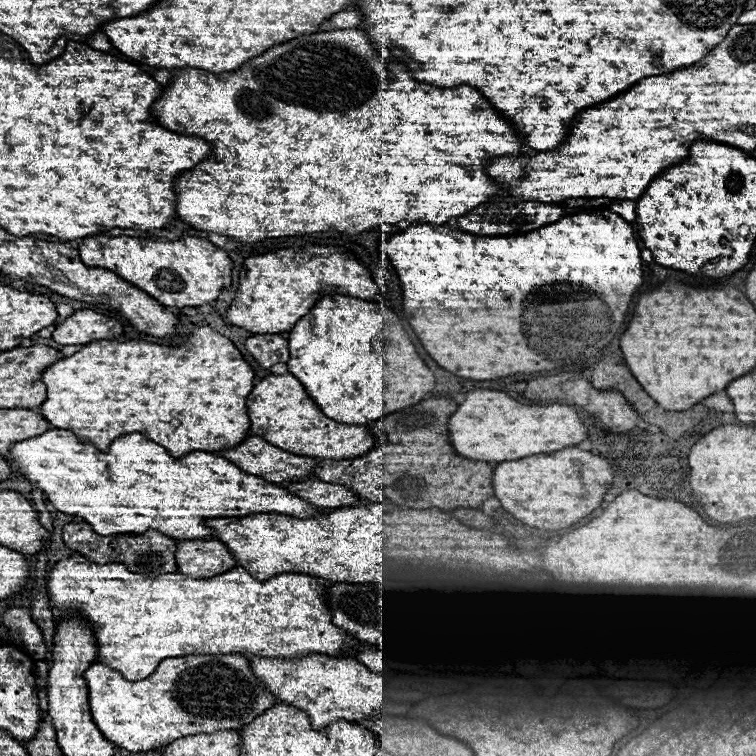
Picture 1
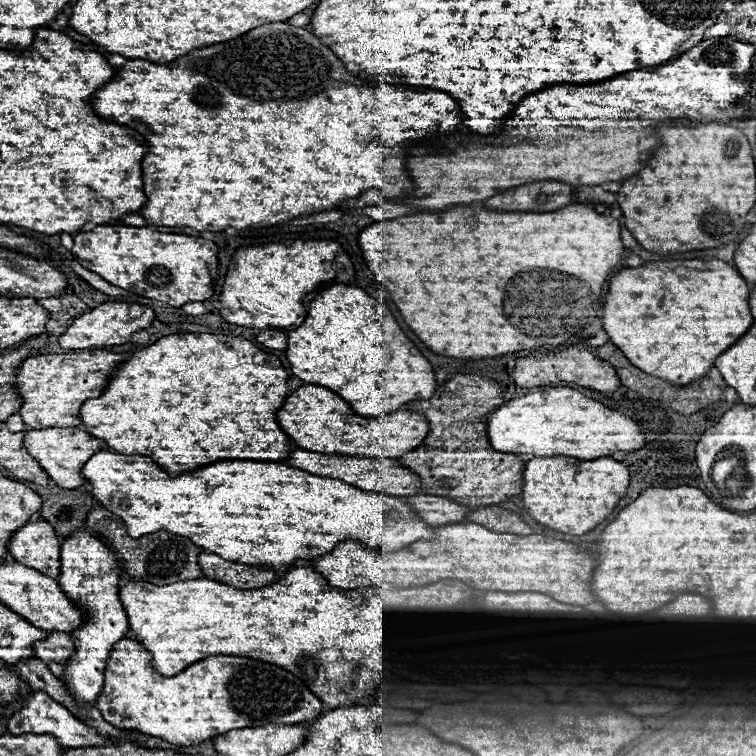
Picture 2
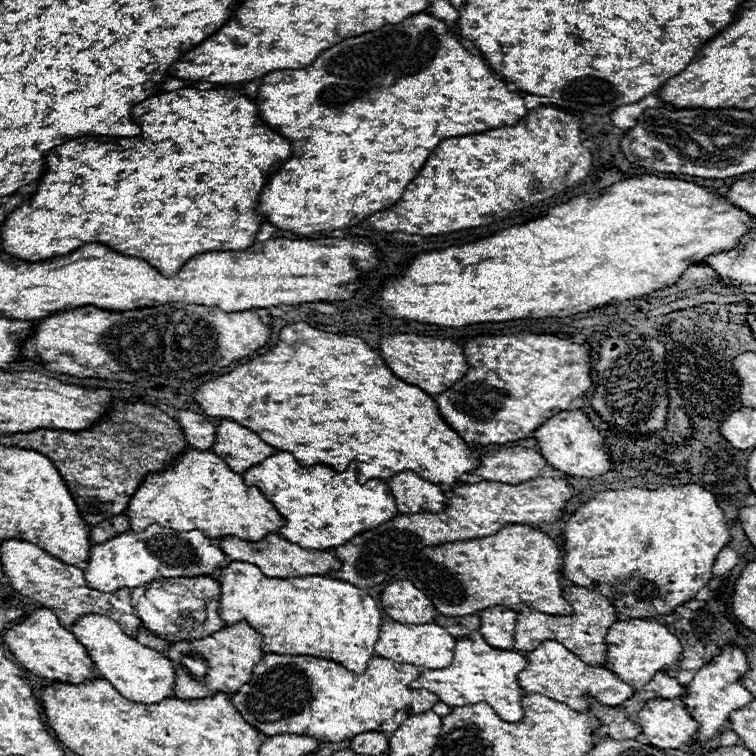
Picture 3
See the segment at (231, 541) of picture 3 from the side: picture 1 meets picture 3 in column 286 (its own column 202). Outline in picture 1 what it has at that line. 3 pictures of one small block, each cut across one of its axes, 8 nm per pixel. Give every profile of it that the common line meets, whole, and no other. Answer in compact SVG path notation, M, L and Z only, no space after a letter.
M186 540L176 552L178 572L192 578L212 578L238 566L234 554L220 540Z

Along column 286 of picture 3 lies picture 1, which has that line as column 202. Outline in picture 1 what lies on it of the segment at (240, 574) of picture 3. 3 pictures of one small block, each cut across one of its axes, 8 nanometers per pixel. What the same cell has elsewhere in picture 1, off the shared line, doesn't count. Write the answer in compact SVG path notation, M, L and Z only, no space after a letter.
M76 554L68 560L60 560L48 578L48 592L50 592L50 608L52 610L60 610L60 616L64 612L80 612L84 614L92 628L94 634L98 638L98 662L102 660L102 664L118 670L126 680L144 680L146 676L150 676L158 664L164 658L178 658L178 656L188 656L188 654L254 654L254 656L262 656L262 658L280 658L280 656L302 656L302 654L325 654L334 658L347 657L352 651L358 650L362 646L362 642L358 642L354 636L351 636L344 630L332 624L332 616L330 616L330 608L326 604L326 580L322 578L312 578L312 576L302 576L302 574L282 574L270 580L256 580L252 578L244 568L234 568L226 574L220 574L216 578L188 578L186 574L164 574L158 578L140 578L140 574L132 574L124 568L106 568L106 566L124 566L124 564L94 564L88 558Z

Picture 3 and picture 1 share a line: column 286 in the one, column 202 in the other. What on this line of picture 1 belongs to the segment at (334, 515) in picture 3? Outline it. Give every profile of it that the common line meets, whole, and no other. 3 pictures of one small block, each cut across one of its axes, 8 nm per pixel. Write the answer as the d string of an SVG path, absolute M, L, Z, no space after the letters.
M56 428L56 430L44 432L44 434L36 436L36 438L30 438L30 440L24 440L24 442L14 444L14 446L12 446L12 458L10 458L8 462L10 462L12 466L20 468L22 474L24 474L34 486L42 488L44 494L48 496L48 500L54 504L54 508L56 508L58 512L62 512L62 514L72 514L72 516L80 516L80 518L84 518L84 520L92 526L94 532L106 534L106 536L110 536L110 534L146 534L148 530L156 530L156 532L166 534L166 536L170 536L170 538L174 538L174 540L206 540L206 538L214 538L212 528L206 526L206 520L210 520L210 518L244 518L244 516L250 516L250 514L288 514L288 516L296 516L296 518L306 518L306 516L320 516L322 512L326 512L324 508L318 508L318 506L314 506L314 504L310 504L310 502L306 502L306 500L300 500L298 496L290 494L290 492L288 492L284 486L280 486L280 484L274 484L274 482L268 482L268 480L264 480L264 478L246 474L246 472L240 470L234 462L230 462L230 460L226 460L226 458L222 458L222 456L218 456L218 454L192 452L192 454L188 454L186 458L180 458L180 460L178 460L178 458L172 458L172 456L168 454L168 450L162 448L160 444L152 444L152 442L144 440L142 434L132 434L132 436L118 438L118 440L110 446L108 452L102 452L102 450L98 450L94 444L82 442L76 434L72 434L72 432L68 432L68 430Z

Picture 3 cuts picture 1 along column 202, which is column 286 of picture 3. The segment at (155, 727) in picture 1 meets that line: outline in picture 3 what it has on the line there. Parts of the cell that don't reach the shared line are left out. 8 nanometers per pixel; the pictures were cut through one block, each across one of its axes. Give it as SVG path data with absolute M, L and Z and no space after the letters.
M266 654L256 666L248 684L232 694L234 708L244 716L248 724L258 728L266 736L274 734L306 734L320 742L342 742L352 740L362 732L386 732L392 734L400 724L414 716L430 710L440 698L428 690L412 690L408 684L420 676L420 670L412 664L390 662L386 658L372 658L364 674L354 674L334 660L314 656L288 656L288 654Z

